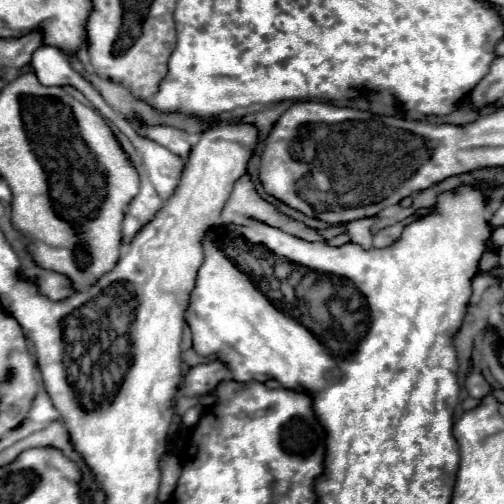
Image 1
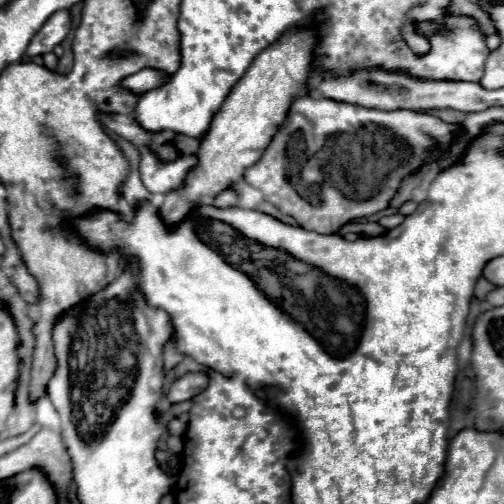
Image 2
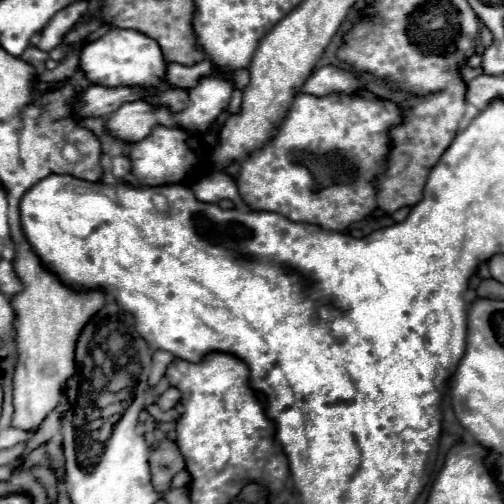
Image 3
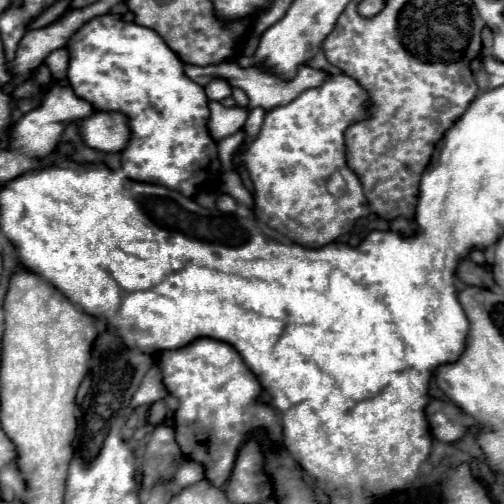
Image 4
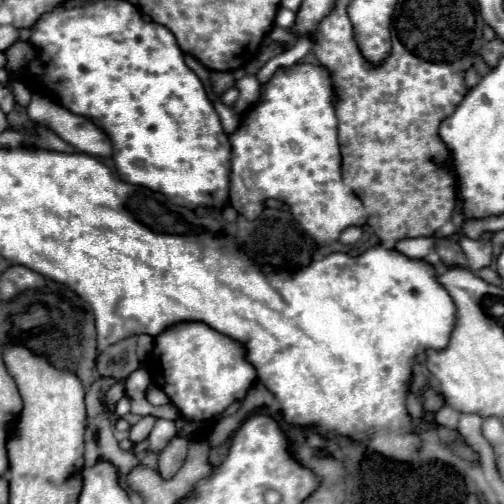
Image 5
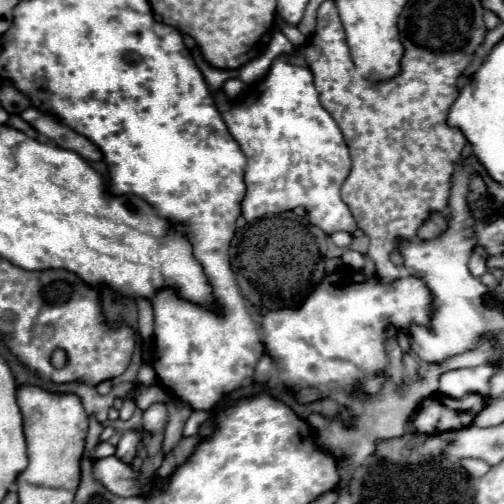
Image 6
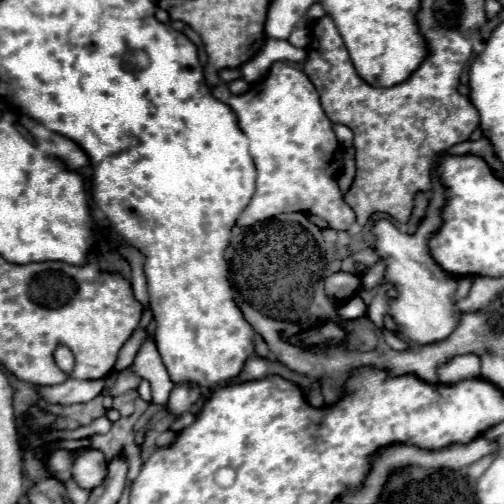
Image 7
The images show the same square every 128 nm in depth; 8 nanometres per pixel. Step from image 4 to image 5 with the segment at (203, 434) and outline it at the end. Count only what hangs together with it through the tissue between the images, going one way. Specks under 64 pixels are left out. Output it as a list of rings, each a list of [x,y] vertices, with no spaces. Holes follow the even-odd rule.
[[[178,322],[168,326],[154,338],[154,350],[146,360],[146,368],[152,376],[152,382],[168,394],[184,420],[208,420],[214,414],[224,412],[236,398],[244,398],[252,382],[256,382],[256,368],[246,360],[244,344],[222,332],[216,332],[204,322]]]

